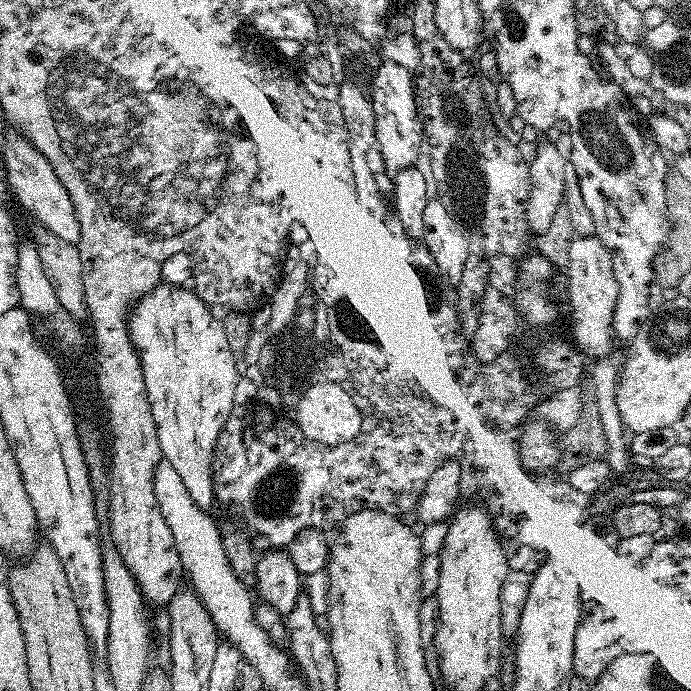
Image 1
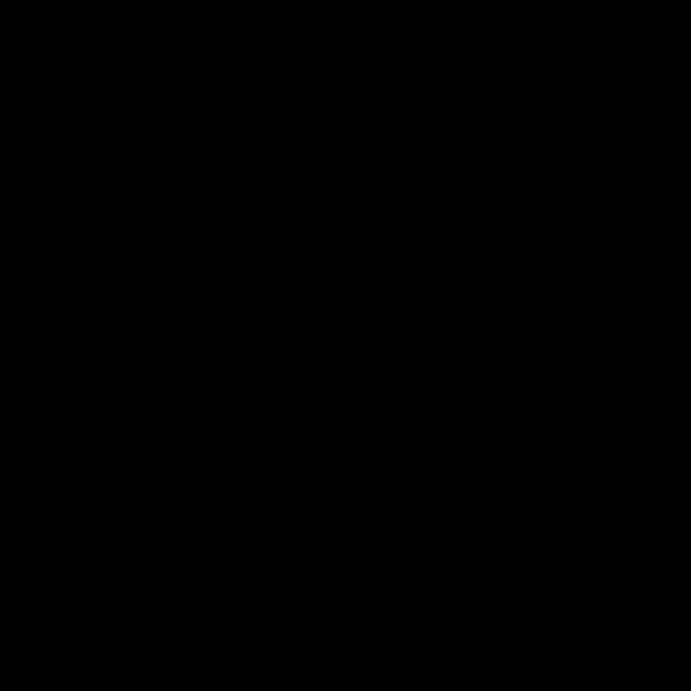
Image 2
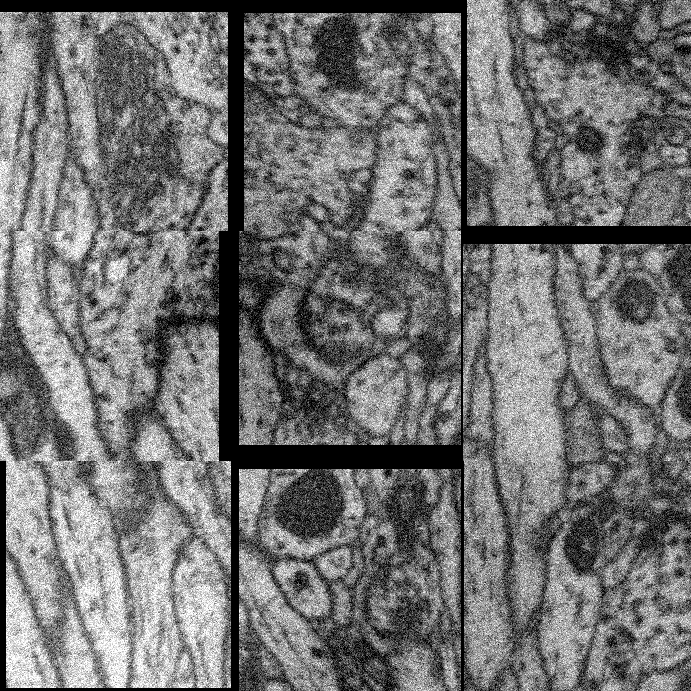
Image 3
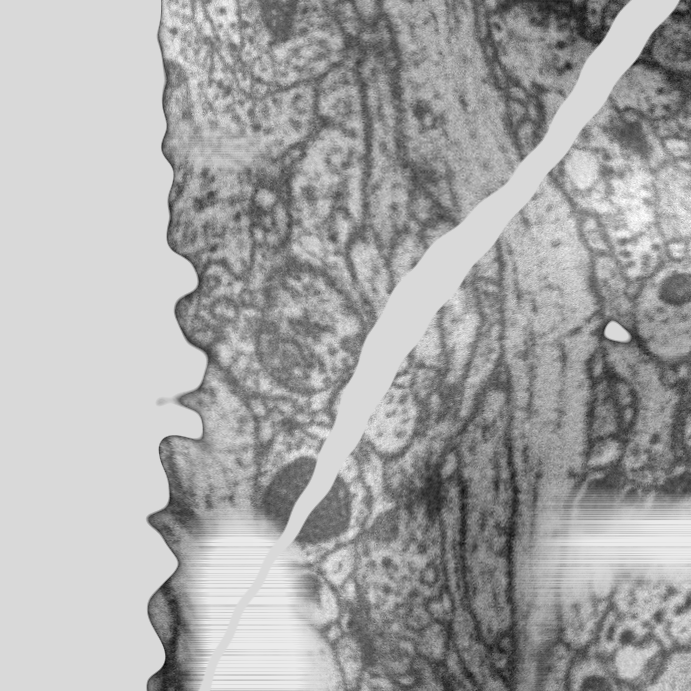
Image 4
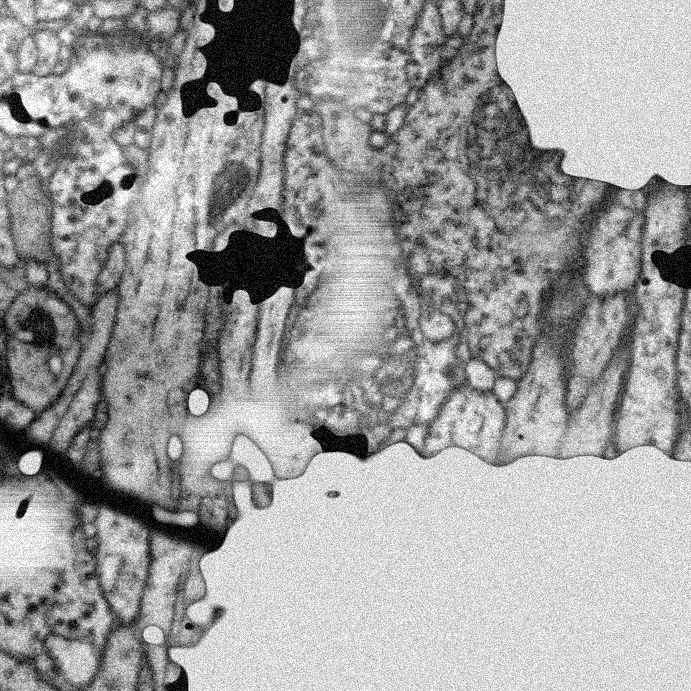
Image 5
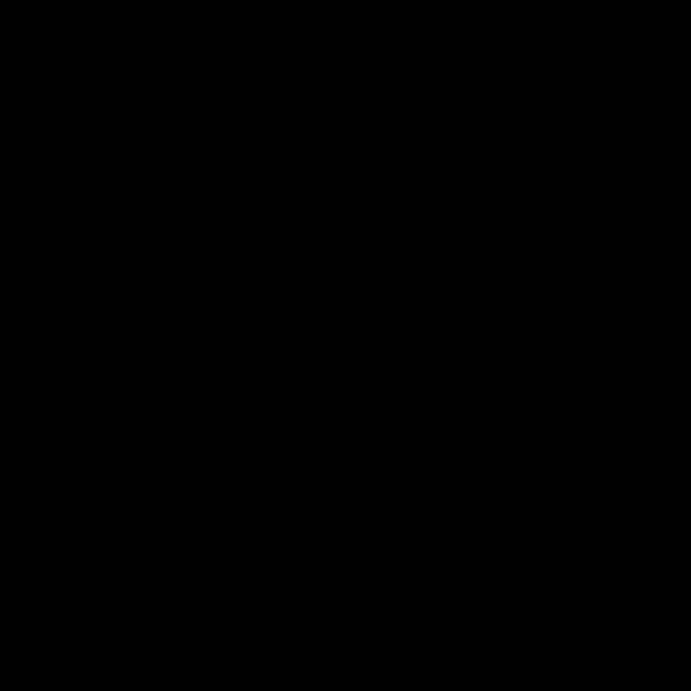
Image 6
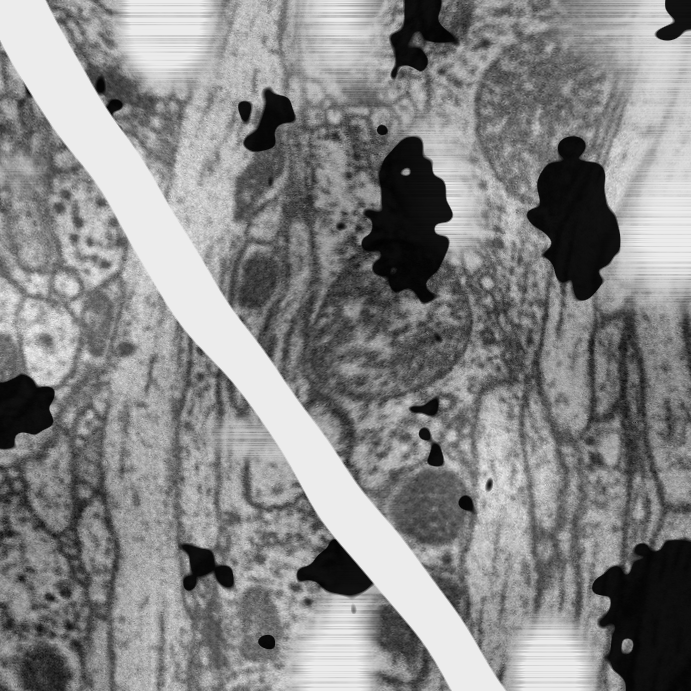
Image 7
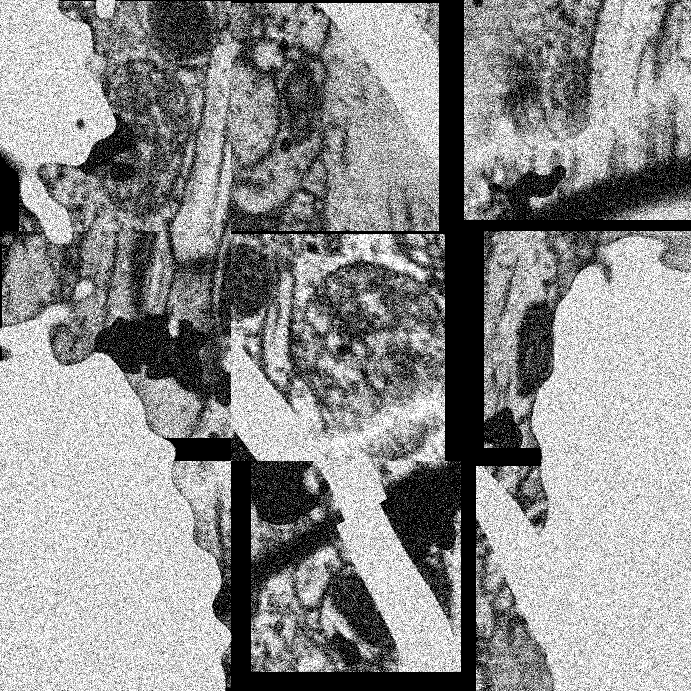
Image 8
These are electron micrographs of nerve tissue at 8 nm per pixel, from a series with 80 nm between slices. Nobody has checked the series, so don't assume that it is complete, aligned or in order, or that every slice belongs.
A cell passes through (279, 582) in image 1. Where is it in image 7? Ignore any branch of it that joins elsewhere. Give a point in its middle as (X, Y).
(389, 642)

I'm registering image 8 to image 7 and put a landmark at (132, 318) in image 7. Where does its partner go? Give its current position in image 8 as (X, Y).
(336, 95)

